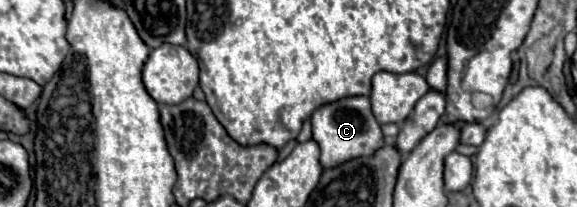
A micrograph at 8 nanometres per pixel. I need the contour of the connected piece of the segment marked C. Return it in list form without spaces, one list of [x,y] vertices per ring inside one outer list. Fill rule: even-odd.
[[[367,96],[341,98],[337,102],[321,106],[311,116],[311,124],[313,124],[313,140],[321,148],[321,166],[323,168],[335,168],[353,158],[371,156],[377,148],[381,148],[385,144],[381,124],[375,120],[373,110],[371,110],[371,100]]]

